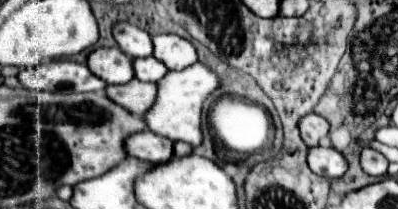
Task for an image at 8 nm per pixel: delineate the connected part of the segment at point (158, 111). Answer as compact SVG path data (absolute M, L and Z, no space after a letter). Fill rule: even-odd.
M195 63L183 71L167 71L167 75L157 81L155 105L143 115L147 129L151 129L157 135L169 137L171 141L187 141L193 147L197 147L201 143L201 103L217 87L217 75L201 63Z

